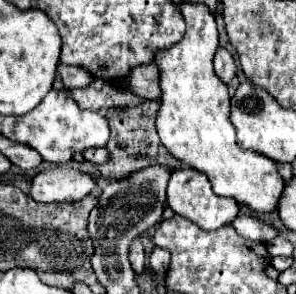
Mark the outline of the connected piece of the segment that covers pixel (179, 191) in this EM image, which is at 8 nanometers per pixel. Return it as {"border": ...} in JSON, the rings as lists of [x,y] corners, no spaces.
{"border":[[[194,168],[174,170],[172,172],[170,182],[168,182],[168,206],[176,214],[192,220],[202,230],[216,230],[216,228],[220,228],[224,224],[232,224],[234,218],[240,212],[238,202],[234,198],[224,198],[224,196],[214,194],[212,188],[210,188],[210,180],[202,172],[194,170]]]}

